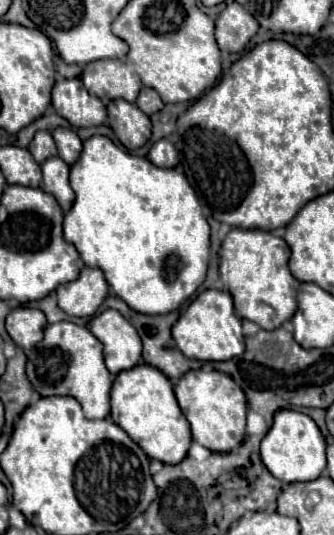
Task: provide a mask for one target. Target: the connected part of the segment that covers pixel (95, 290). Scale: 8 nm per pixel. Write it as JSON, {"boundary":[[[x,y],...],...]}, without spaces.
{"boundary":[[[84,267],[76,281],[60,285],[56,299],[62,311],[72,317],[92,317],[108,295],[108,283],[100,269]]]}

